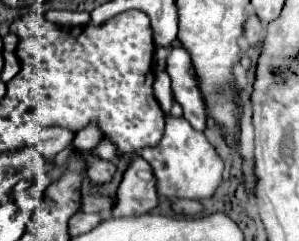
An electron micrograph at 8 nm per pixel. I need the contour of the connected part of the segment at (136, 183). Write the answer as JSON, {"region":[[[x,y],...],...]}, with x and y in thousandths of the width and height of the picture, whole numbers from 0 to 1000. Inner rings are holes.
{"region":[[[452,651],[391,784],[391,851],[371,900],[478,892],[525,859],[525,743],[478,651]]]}

